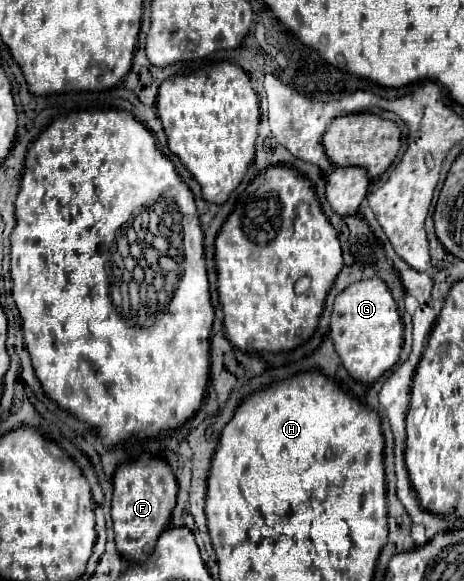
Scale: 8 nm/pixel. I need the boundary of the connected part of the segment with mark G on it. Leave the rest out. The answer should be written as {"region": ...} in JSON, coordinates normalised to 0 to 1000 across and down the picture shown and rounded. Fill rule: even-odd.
{"region":[[[804,478],[748,492],[748,499],[739,499],[722,513],[709,578],[722,592],[722,602],[739,630],[765,654],[800,661],[821,644],[843,637],[864,609],[869,558],[834,489],[821,485],[817,478]]]}

